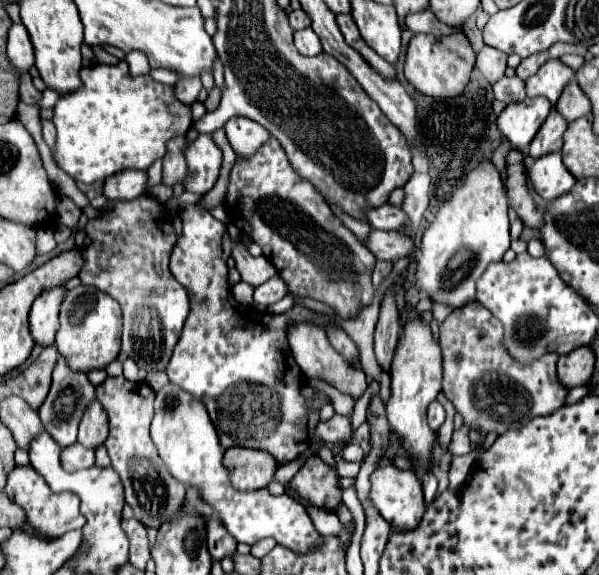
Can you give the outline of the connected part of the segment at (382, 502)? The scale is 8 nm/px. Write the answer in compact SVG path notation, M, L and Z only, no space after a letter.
M393 465L379 467L377 471L373 471L369 501L373 503L373 507L377 507L377 511L381 513L381 517L387 523L407 527L407 529L417 527L417 523L423 519L423 513L425 513L425 503L423 503L423 491L421 491L419 477L413 471L401 471Z

